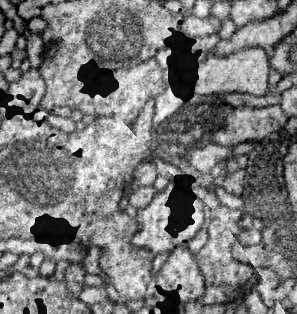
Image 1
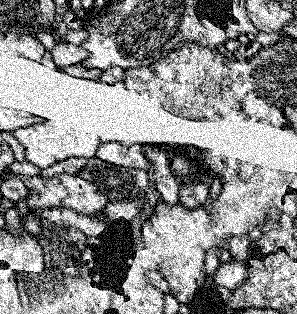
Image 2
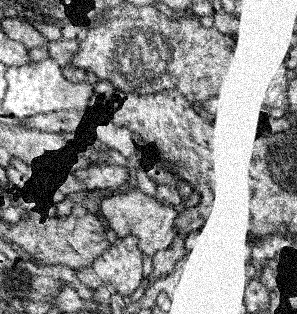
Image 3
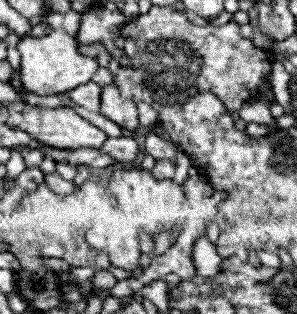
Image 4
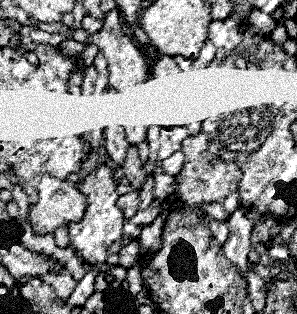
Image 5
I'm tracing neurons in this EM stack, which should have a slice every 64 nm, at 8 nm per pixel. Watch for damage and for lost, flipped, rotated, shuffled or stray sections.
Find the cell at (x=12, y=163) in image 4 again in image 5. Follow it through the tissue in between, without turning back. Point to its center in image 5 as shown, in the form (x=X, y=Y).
(x=125, y=65)

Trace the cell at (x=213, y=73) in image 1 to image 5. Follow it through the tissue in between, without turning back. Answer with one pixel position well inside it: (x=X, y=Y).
(x=176, y=21)

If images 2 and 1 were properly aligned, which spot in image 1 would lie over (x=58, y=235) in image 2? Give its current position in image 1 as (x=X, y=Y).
(x=261, y=156)

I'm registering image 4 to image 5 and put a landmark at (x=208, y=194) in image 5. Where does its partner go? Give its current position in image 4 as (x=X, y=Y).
(x=216, y=130)

